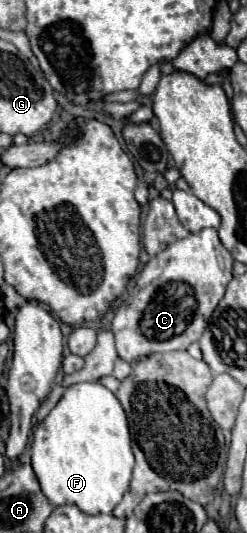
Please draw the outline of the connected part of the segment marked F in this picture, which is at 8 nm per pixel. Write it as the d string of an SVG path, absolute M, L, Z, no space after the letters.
M80 382L66 388L64 396L50 410L50 414L36 426L32 442L32 468L38 476L42 492L54 504L76 504L86 514L108 514L122 500L128 490L134 468L134 454L130 448L130 430L120 400L98 382Z

